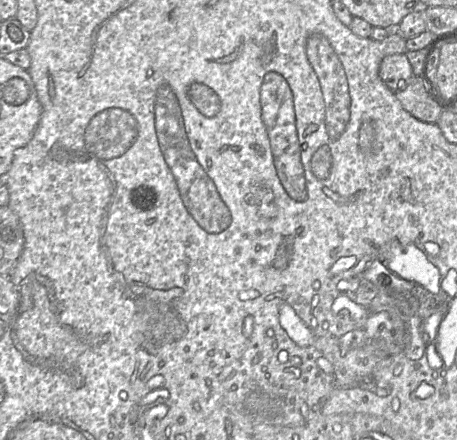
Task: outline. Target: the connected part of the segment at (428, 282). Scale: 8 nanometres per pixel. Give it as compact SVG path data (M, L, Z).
M391 242L384 246L380 261L395 275L416 283L433 295L440 289L440 272L414 244Z

